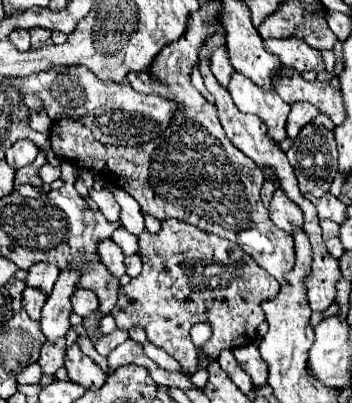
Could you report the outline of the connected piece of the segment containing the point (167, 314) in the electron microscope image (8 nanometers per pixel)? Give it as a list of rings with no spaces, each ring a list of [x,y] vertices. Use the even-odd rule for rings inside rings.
[[[180,220],[162,222],[162,230],[158,234],[142,232],[140,240],[140,258],[144,268],[140,276],[132,278],[124,290],[118,292],[118,302],[112,310],[112,316],[122,330],[130,330],[132,326],[142,326],[146,330],[148,340],[172,356],[180,364],[180,372],[192,376],[200,368],[200,354],[208,358],[218,358],[224,348],[238,348],[256,340],[258,326],[264,322],[264,312],[260,308],[262,300],[274,298],[278,294],[280,284],[262,270],[246,252],[238,248],[238,244],[218,238],[214,234],[206,234],[196,226],[190,226]],[[198,322],[208,322],[212,326],[212,336],[208,340],[208,348],[196,348],[190,338],[190,328]]]

